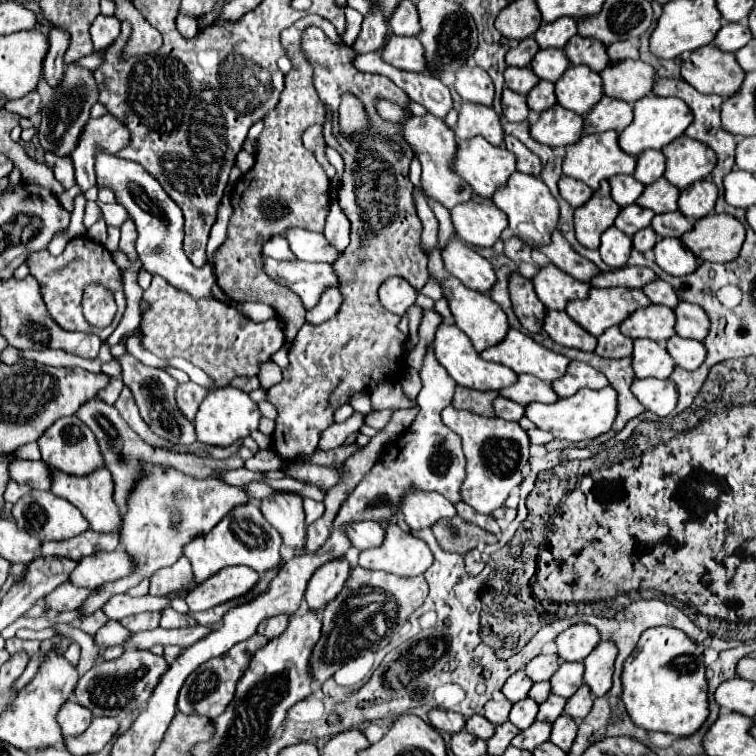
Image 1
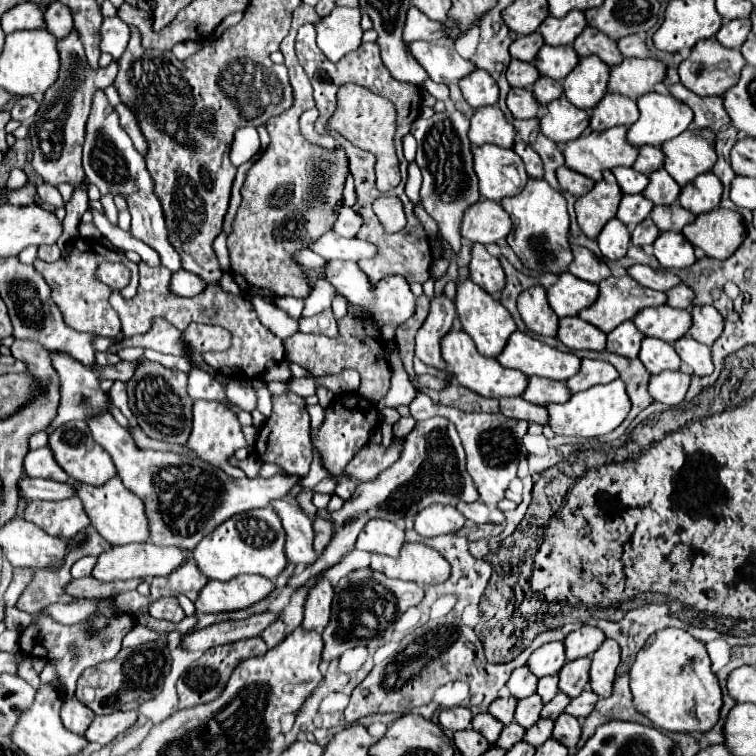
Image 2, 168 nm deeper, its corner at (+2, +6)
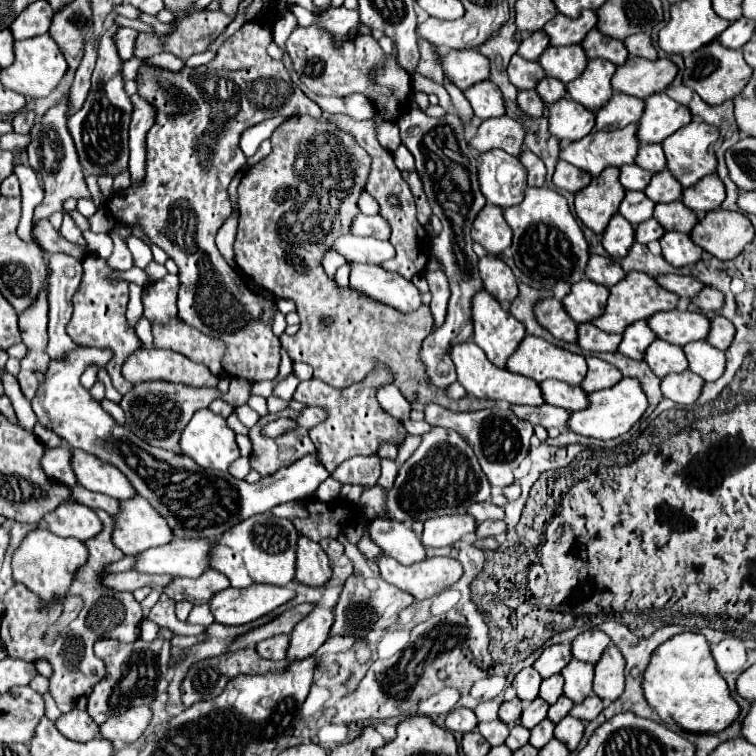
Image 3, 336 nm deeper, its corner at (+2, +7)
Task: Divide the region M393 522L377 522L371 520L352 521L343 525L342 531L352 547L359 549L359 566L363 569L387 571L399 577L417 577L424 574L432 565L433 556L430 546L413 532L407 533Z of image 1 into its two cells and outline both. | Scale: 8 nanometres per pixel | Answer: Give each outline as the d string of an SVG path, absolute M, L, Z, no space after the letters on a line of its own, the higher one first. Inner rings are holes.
M352 521L343 525L342 531L351 546L359 551L381 545L384 538L383 523L377 521Z
M383 523L381 545L360 551L359 566L363 569L387 571L399 577L417 577L432 565L430 546L413 532L407 533L397 523Z

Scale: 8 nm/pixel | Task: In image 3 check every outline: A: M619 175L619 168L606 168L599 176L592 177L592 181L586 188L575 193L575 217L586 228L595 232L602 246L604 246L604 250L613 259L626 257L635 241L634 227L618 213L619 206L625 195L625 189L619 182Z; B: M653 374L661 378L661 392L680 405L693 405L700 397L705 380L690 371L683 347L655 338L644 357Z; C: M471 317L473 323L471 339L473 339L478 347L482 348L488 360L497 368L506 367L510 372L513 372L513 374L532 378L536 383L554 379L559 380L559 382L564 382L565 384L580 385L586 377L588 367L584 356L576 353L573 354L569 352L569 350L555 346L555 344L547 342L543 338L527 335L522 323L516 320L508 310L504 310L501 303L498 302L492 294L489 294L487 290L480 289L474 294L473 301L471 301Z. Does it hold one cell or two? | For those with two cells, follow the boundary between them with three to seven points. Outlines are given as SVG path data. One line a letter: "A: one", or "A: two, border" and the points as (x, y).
A: two, border (617, 213), (610, 218), (603, 232), (598, 236)
B: two, border (688, 369), (667, 373), (661, 379)
C: two, border (527, 335), (507, 357), (505, 366)

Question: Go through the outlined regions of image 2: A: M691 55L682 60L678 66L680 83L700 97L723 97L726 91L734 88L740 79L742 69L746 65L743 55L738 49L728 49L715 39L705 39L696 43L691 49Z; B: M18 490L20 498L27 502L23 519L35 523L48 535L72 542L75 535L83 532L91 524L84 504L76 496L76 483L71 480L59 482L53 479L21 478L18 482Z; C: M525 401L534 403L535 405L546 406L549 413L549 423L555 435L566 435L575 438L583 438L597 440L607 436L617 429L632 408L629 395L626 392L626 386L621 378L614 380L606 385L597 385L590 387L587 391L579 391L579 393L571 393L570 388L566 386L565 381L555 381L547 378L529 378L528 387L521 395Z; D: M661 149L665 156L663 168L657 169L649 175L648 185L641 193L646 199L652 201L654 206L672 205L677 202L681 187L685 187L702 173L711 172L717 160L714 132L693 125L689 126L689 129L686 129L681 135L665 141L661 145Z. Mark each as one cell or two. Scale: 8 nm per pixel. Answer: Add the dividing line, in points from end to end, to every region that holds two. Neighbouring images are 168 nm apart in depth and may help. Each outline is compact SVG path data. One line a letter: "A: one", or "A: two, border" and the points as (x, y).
A: one
B: two, border (75, 496), (58, 500), (35, 499), (27, 502)
C: two, border (572, 393), (565, 402), (550, 402), (546, 406)
D: two, border (664, 168), (671, 178), (680, 188)

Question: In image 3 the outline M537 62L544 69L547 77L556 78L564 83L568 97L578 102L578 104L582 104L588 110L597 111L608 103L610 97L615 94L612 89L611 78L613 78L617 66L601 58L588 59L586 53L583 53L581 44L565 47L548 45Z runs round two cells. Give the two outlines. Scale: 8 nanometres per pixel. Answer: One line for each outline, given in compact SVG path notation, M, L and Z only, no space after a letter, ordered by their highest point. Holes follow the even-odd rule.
M581 44L565 47L548 45L537 62L544 69L547 77L561 80L565 85L580 77L580 74L586 69L588 57L586 53L583 53Z
M601 58L588 59L580 77L565 84L568 97L591 111L602 108L615 94L611 78L616 68L615 64Z

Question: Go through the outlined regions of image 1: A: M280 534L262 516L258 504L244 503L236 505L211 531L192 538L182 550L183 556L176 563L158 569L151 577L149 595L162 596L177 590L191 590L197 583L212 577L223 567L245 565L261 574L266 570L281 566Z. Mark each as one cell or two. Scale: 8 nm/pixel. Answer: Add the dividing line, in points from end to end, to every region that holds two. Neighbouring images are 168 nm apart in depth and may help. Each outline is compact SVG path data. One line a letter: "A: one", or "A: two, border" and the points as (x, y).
A: two, border (183, 556), (189, 561), (192, 578), (197, 582)

